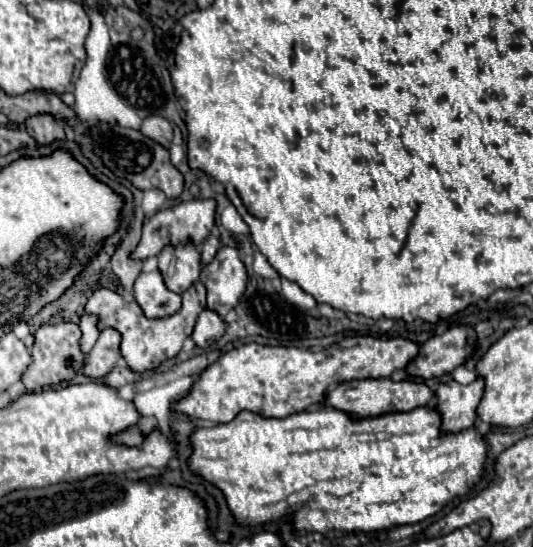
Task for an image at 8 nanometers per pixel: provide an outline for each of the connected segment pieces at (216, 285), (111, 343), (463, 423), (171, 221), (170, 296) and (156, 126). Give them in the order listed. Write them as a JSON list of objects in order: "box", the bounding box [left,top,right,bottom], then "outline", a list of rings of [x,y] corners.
[{"box":[201,246,247,316],"outline":[[[221,246],[217,250],[215,258],[203,268],[201,282],[207,288],[207,308],[217,310],[221,316],[225,316],[231,308],[235,308],[237,302],[239,302],[239,298],[245,292],[245,286],[247,286],[247,270],[245,270],[245,264],[239,258],[237,248]]]},{"box":[83,328,121,378],"outline":[[[103,328],[97,344],[89,352],[89,358],[83,366],[83,374],[89,378],[105,378],[113,366],[121,360],[119,352],[121,344],[121,334],[115,328]]]},{"box":[435,378,483,434],"outline":[[[477,378],[475,382],[461,386],[455,380],[439,384],[435,390],[435,410],[441,416],[441,432],[455,434],[467,430],[475,422],[475,410],[483,394],[483,382]]]},{"box":[133,198,215,260],"outline":[[[195,198],[195,200],[189,200],[189,202],[175,204],[175,208],[159,210],[153,218],[149,218],[145,222],[141,242],[139,242],[137,250],[133,252],[133,258],[145,260],[149,256],[157,256],[167,244],[183,244],[191,236],[193,236],[195,244],[201,244],[209,236],[213,226],[215,226],[215,200],[213,198],[207,198],[207,200]]]},{"box":[133,272,181,318],"outline":[[[141,272],[135,280],[133,296],[147,318],[167,318],[181,308],[181,296],[167,290],[161,272]]]},{"box":[141,116,173,148],"outline":[[[149,116],[149,118],[145,118],[143,124],[141,124],[141,132],[143,132],[147,138],[151,138],[153,142],[157,142],[157,144],[161,144],[161,146],[165,146],[165,148],[171,146],[173,128],[171,128],[171,124],[169,124],[165,118],[161,118],[161,116]]]}]

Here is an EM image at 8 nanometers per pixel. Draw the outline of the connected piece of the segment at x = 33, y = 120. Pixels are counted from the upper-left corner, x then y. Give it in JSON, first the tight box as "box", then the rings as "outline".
{"box":[25,114,65,144],"outline":[[[35,114],[25,120],[25,130],[39,144],[51,144],[53,140],[63,140],[65,132],[53,114]]]}

